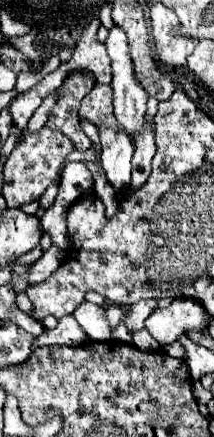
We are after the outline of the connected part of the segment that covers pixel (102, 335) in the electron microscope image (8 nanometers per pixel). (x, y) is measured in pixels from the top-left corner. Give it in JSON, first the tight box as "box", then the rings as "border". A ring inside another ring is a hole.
{"box":[72,301,110,341],"border":[[[84,301],[72,315],[92,341],[108,341],[110,339],[110,327],[106,323],[106,315],[104,315],[102,307]]]}

